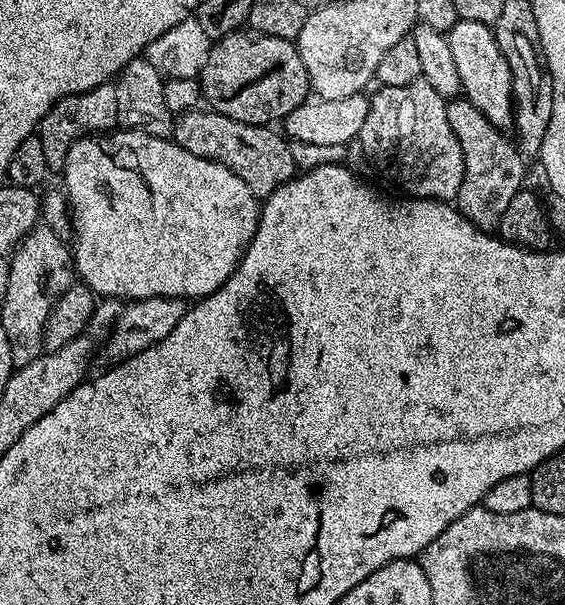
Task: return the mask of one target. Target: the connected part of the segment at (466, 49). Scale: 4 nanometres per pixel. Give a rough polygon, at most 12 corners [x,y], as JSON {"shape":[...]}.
{"shape":[[493,29],[445,35],[461,93],[497,130],[514,126],[514,81]]}

